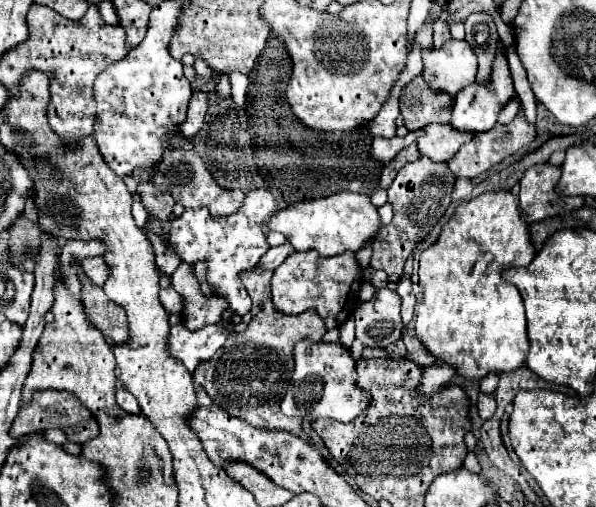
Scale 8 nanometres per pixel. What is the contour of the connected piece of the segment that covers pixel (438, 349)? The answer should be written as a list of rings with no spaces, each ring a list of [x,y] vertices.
[[[487,191],[469,203],[461,203],[455,215],[443,225],[439,239],[421,251],[419,257],[419,303],[415,307],[415,337],[439,363],[455,367],[465,379],[483,379],[489,373],[511,373],[527,359],[529,339],[525,329],[525,309],[519,289],[505,281],[501,273],[511,267],[529,265],[535,247],[529,239],[527,223],[519,213],[519,197],[511,191]]]

